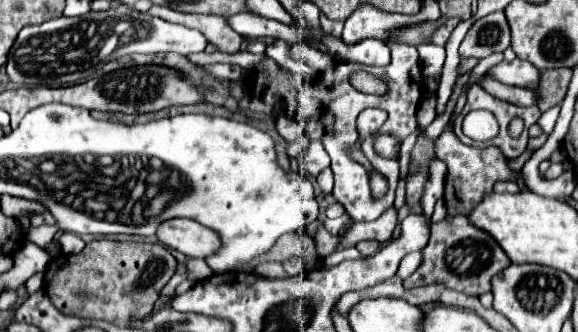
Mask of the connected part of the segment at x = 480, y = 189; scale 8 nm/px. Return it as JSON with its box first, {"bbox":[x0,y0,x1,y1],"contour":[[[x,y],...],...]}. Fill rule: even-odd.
{"bbox":[435,124,519,216],"contour":[[[448,124],[443,130],[443,134],[435,140],[435,156],[441,158],[449,172],[447,172],[447,180],[445,180],[445,204],[447,204],[447,216],[455,216],[455,214],[463,214],[467,216],[471,212],[471,208],[483,200],[485,194],[489,194],[493,190],[493,184],[497,180],[515,180],[519,174],[511,172],[507,166],[507,158],[503,156],[503,152],[495,146],[487,146],[487,148],[473,148],[473,146],[465,146],[459,142],[459,138],[455,136],[455,132],[449,128]]]}

